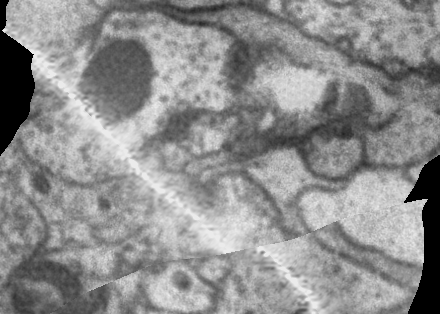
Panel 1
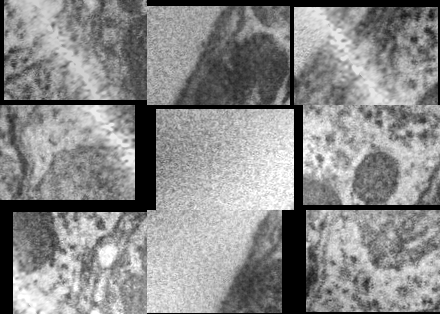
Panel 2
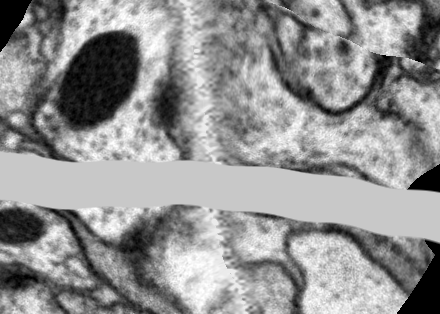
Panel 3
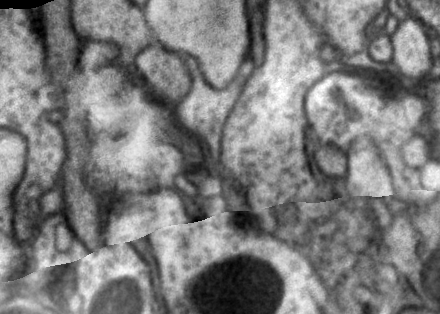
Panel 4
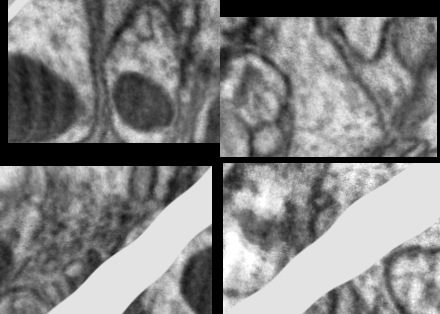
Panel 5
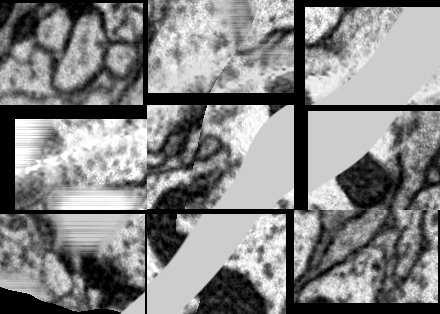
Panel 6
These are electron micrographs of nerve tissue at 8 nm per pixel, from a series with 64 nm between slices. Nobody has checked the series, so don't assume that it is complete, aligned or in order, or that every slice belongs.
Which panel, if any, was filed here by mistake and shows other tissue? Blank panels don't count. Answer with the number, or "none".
2

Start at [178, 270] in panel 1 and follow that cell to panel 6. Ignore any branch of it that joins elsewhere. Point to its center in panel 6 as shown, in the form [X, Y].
[86, 45]

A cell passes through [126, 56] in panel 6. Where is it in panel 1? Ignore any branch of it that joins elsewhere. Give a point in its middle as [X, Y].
[213, 267]

